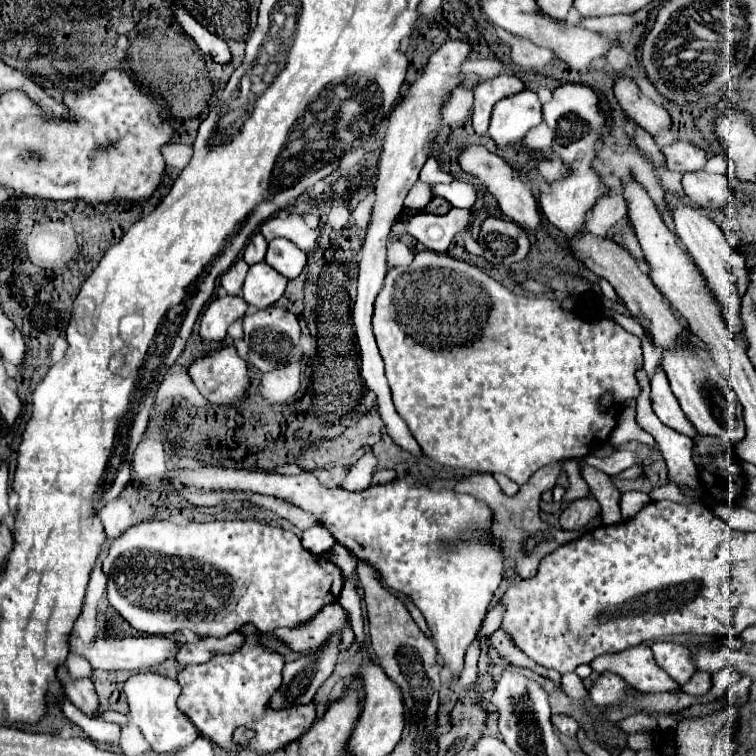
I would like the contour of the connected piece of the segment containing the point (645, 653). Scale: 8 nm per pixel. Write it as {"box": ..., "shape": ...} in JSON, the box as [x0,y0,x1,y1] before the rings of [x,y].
{"box":[591,645,679,693],"shape":[[[639,645],[635,649],[627,649],[623,655],[603,655],[597,657],[591,663],[593,671],[605,673],[613,671],[621,675],[627,685],[633,689],[645,691],[645,693],[657,693],[657,691],[675,691],[679,689],[679,683],[673,681],[663,667],[655,663],[653,651],[649,645]]]}

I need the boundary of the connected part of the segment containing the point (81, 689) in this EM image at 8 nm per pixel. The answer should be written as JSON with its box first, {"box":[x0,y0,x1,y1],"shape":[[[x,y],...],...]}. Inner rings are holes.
{"box":[59,667,99,717],"shape":[[[61,667],[61,669],[59,669],[59,681],[61,681],[61,685],[65,687],[67,699],[69,699],[77,709],[81,709],[81,711],[83,711],[85,715],[89,715],[89,717],[97,717],[97,713],[99,713],[99,699],[97,699],[97,693],[95,693],[95,687],[93,687],[91,679],[71,681],[67,669]]]}

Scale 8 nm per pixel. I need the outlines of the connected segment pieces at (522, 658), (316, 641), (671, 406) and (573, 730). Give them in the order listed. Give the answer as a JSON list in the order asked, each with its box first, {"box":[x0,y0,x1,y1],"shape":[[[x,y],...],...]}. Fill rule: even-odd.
[{"box":[489,631,561,683],"shape":[[[495,631],[491,637],[489,637],[489,647],[495,649],[497,647],[497,653],[501,655],[501,659],[509,661],[513,667],[521,667],[521,669],[529,669],[537,675],[543,675],[555,683],[561,683],[561,675],[553,669],[545,669],[541,665],[537,665],[535,661],[531,661],[527,655],[523,655],[511,641],[511,637],[505,633],[505,631]]]},{"box":[271,603,355,653],"shape":[[[339,603],[323,607],[317,617],[313,617],[307,625],[299,629],[275,629],[271,635],[279,639],[283,645],[287,645],[291,651],[297,653],[311,653],[317,649],[323,649],[323,645],[329,641],[333,633],[341,633],[339,651],[349,651],[355,635],[353,629],[347,623],[347,617],[343,613],[343,607]]]},{"box":[649,369,696,437],"shape":[[[655,369],[655,373],[649,377],[649,383],[651,383],[651,407],[655,415],[667,427],[681,431],[683,435],[689,435],[689,437],[696,435],[695,427],[685,419],[685,413],[681,411],[677,397],[671,393],[669,381],[663,369]]]},{"box":[551,717,579,737],"shape":[[[553,717],[551,719],[553,721],[553,727],[559,731],[559,733],[563,733],[565,737],[575,737],[577,735],[577,729],[579,729],[579,725],[577,725],[577,721],[573,721],[573,719],[569,719],[569,717]]]}]

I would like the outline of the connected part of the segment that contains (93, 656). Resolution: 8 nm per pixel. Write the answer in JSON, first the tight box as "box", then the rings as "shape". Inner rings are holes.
{"box":[71,633,181,671],"shape":[[[77,633],[71,635],[71,653],[83,655],[93,669],[105,669],[105,671],[143,671],[151,669],[153,665],[159,665],[167,661],[169,657],[175,657],[179,653],[181,645],[175,639],[169,637],[133,637],[133,639],[95,639],[91,643],[83,643]]]}

